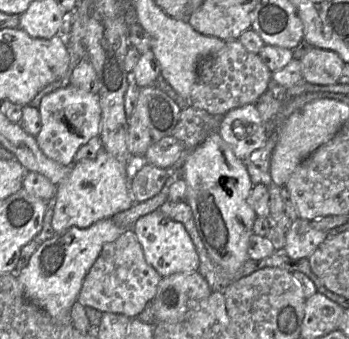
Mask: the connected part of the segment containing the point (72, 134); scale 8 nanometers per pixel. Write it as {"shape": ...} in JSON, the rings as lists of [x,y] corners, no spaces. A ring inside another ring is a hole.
{"shape":[[[69,85],[45,96],[39,111],[42,129],[36,136],[37,145],[45,156],[64,166],[72,166],[78,149],[100,134],[102,111],[98,94]]]}

